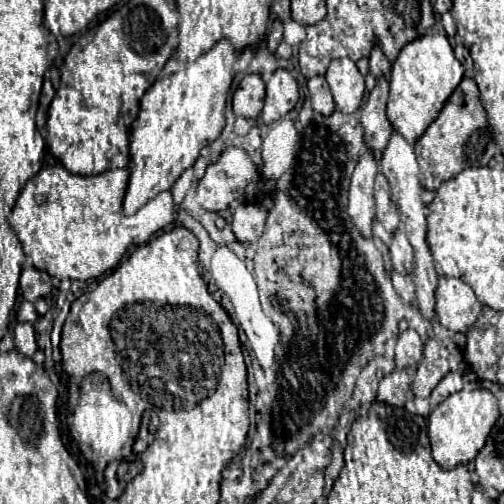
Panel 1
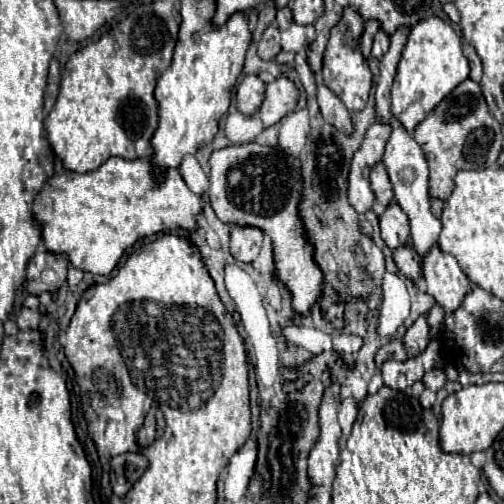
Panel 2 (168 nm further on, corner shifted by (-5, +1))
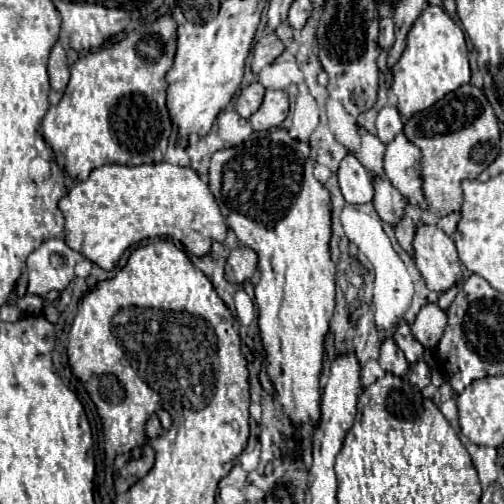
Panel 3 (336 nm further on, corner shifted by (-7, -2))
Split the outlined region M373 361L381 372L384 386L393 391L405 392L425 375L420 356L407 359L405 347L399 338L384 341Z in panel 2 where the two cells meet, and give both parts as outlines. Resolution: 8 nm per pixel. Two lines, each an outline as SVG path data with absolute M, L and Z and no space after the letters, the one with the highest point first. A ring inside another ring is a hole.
M392 338L384 341L383 346L376 352L375 366L380 370L382 364L389 360L403 362L407 360L406 350L401 339Z
M416 357L399 362L389 360L382 364L379 370L384 380L383 384L393 391L405 392L416 381L421 381L425 375L422 359Z

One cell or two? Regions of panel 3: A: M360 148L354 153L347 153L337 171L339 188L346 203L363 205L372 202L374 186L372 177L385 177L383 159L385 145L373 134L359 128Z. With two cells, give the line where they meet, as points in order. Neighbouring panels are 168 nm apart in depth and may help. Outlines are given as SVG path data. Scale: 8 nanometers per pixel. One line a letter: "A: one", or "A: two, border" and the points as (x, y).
A: two, border (352, 153), (363, 165), (371, 177)

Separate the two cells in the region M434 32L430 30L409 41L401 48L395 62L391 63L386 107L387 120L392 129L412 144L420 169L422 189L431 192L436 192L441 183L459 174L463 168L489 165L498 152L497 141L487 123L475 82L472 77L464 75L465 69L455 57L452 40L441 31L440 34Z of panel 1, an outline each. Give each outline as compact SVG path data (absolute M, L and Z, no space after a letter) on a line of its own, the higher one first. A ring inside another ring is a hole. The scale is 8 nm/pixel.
M430 30L405 44L390 67L386 116L392 129L397 130L409 144L415 143L428 122L440 111L445 99L465 77L465 69L455 57L452 40L441 31L440 34L434 32Z
M472 77L462 78L412 147L420 169L422 189L431 192L436 192L441 183L459 174L463 168L489 165L498 152L497 141L487 123Z

